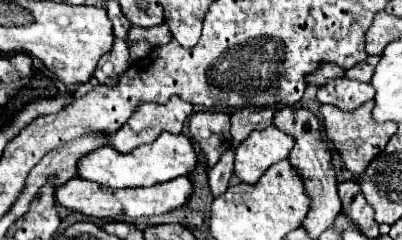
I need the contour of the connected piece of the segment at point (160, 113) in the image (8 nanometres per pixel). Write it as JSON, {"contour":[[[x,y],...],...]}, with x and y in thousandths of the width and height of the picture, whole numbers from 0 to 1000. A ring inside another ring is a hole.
{"contour":[[[430,400],[415,433],[386,433],[386,425],[351,425],[321,508],[291,542],[281,567],[281,608],[291,633],[326,633],[351,600],[381,592],[405,542],[425,558],[445,558],[460,492],[480,467],[480,433],[450,417],[445,400]]]}

